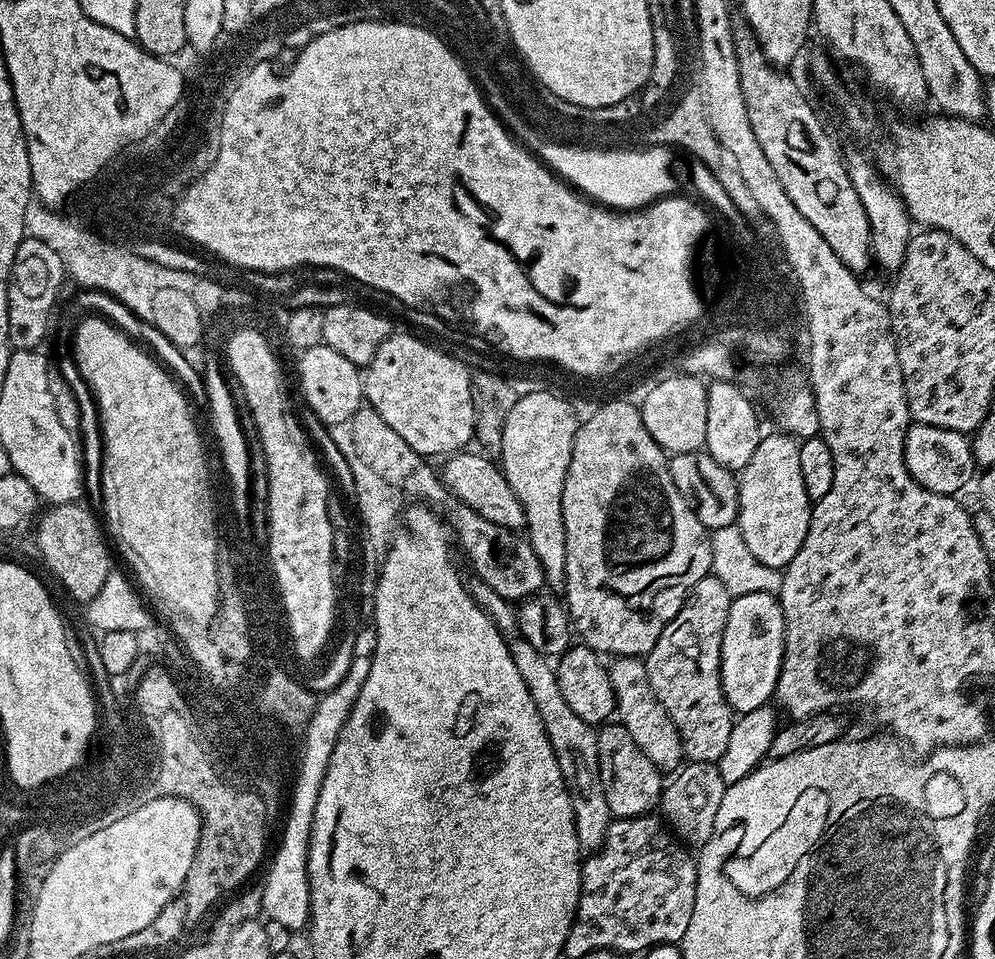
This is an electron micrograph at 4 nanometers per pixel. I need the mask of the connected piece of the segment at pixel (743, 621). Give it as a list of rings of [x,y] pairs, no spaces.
[[[773,593],[742,594],[735,597],[730,606],[730,618],[726,618],[726,630],[722,634],[722,658],[720,677],[726,702],[733,713],[741,714],[767,705],[775,697],[778,674],[784,657],[784,619],[779,599]]]

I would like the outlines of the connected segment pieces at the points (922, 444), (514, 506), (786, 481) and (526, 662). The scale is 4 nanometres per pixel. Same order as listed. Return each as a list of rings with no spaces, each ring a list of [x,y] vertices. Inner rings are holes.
[[[909,423],[906,430],[906,442],[904,443],[904,461],[906,462],[906,470],[910,470],[914,482],[918,482],[926,490],[930,490],[939,496],[956,496],[960,494],[960,491],[971,480],[973,483],[978,472],[976,455],[972,452],[972,442],[965,433],[958,430],[946,430],[942,426],[930,426],[929,424]]]
[[[461,450],[449,455],[443,461],[443,464],[445,463],[444,472],[442,470],[443,484],[453,497],[460,499],[466,506],[470,506],[471,510],[476,511],[487,521],[513,530],[523,529],[522,502],[518,502],[518,494],[514,494],[514,490],[510,490],[510,482],[506,482],[503,467],[495,459],[489,458],[479,451],[476,451],[477,453],[472,451]]]
[[[780,430],[775,431],[769,436],[761,435],[757,439],[754,455],[748,459],[744,468],[739,469],[740,493],[738,494],[738,514],[735,525],[740,529],[742,542],[746,542],[750,554],[754,554],[758,562],[783,570],[788,567],[794,554],[798,554],[806,538],[806,530],[810,526],[812,517],[813,501],[808,499],[806,485],[802,482],[802,469],[798,459],[799,443],[791,435]]]
[[[523,638],[509,639],[508,649],[514,658],[514,666],[518,666],[518,674],[522,674],[522,682],[526,682],[526,690],[530,690],[530,698],[538,710],[540,721],[544,723],[544,729],[550,738],[550,746],[558,758],[566,790],[574,806],[574,826],[580,847],[584,850],[595,850],[603,842],[604,831],[614,817],[610,806],[606,806],[606,794],[602,794],[602,778],[598,774],[598,746],[593,725],[582,722],[582,718],[578,718],[578,714],[574,714],[574,710],[566,706],[562,690],[558,690],[556,669],[549,657],[538,654],[538,650],[534,650],[534,646],[530,646],[530,642]]]

